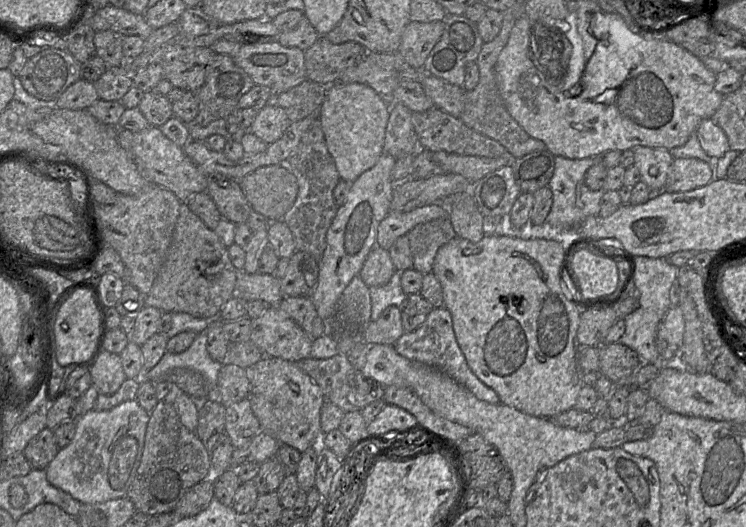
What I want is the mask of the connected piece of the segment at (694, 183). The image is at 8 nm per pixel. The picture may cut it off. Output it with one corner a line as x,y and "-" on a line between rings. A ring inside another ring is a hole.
676,158
668,169
662,191
686,192
709,184
712,170
708,163
698,158

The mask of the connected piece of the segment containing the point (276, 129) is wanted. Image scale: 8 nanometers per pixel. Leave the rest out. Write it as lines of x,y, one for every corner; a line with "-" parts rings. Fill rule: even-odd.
272,102
257,112
249,131
271,144
282,137
291,123
284,109

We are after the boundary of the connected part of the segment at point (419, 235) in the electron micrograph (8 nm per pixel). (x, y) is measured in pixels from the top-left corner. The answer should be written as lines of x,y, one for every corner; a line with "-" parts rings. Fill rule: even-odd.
449,217
416,225
407,234
413,257
413,269
427,274
432,271
438,249
456,237

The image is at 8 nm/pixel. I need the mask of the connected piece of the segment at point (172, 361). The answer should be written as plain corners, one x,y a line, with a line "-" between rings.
206,332
196,335
191,345
180,353
166,353
151,369
144,370
141,379
151,382
165,381
164,375
175,368
186,368
200,373
211,388
215,397
215,386
218,373
222,367
221,362
214,360
209,355
207,348

